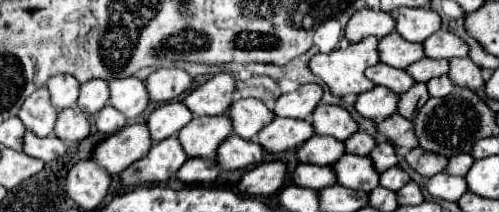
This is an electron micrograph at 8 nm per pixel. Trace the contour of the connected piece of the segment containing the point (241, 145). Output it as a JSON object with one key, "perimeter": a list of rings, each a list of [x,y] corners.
{"perimeter":[[[228,136],[218,148],[216,162],[226,170],[238,170],[238,168],[246,168],[252,164],[260,164],[264,152],[266,150],[254,140],[242,140],[240,136]]]}

